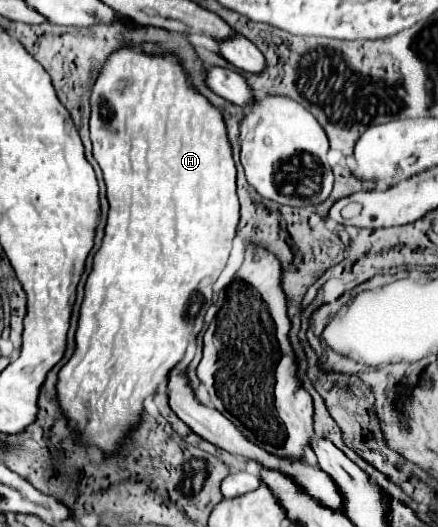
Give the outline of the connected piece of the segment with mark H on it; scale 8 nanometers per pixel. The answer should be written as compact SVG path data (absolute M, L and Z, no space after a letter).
M124 46L108 54L90 90L90 140L94 146L94 158L104 174L110 212L108 212L108 224L106 224L102 248L94 256L94 268L84 286L84 302L80 308L80 320L76 330L76 350L70 362L62 366L56 388L62 410L78 428L76 430L78 438L84 444L96 446L108 454L114 452L122 444L122 438L126 438L128 432L140 422L140 414L144 410L144 398L156 392L158 382L168 380L168 372L184 358L188 342L194 340L196 334L202 330L208 298L212 296L212 284L218 280L220 272L228 262L240 218L240 204L236 196L236 166L232 160L232 146L226 134L222 112L218 112L210 100L206 100L200 92L196 92L186 82L186 78L188 76L174 54L142 54L136 52L132 46Z

